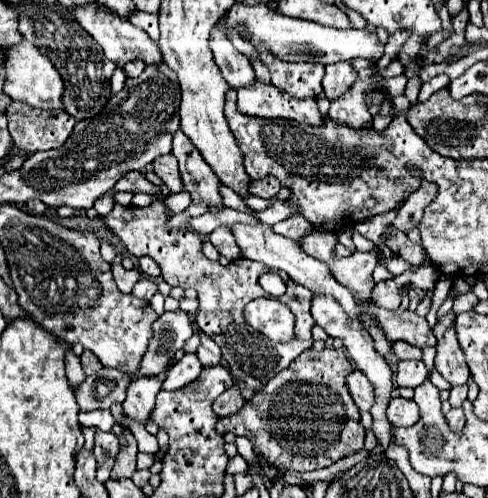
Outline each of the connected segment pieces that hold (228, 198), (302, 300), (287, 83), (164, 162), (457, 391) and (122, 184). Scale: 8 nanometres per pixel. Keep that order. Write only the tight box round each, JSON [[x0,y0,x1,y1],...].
[[221,186,251,214],[101,200,315,402],[255,46,323,100],[153,154,183,192],[449,384,467,408],[115,172,155,196]]

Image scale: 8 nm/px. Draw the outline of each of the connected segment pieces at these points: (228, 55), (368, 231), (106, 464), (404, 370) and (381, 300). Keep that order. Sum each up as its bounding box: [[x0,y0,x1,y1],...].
[[209,28,255,88],[355,212,393,244],[95,432,119,480],[397,360,429,388],[375,280,403,310]]

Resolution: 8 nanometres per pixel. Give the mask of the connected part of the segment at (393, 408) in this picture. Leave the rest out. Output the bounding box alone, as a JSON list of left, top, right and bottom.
[387,398,417,428]

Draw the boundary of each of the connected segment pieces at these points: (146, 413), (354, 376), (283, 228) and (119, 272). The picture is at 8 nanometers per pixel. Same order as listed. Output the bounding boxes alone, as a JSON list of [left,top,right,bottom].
[[123,376,165,424],[347,370,373,412],[273,216,311,240],[111,256,141,294]]

